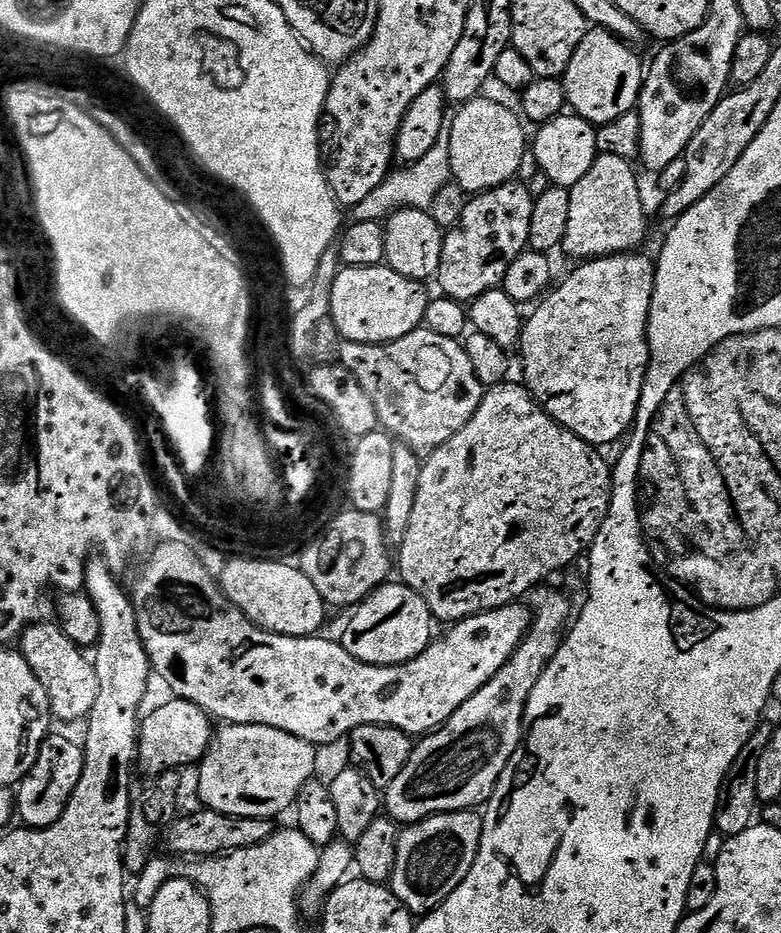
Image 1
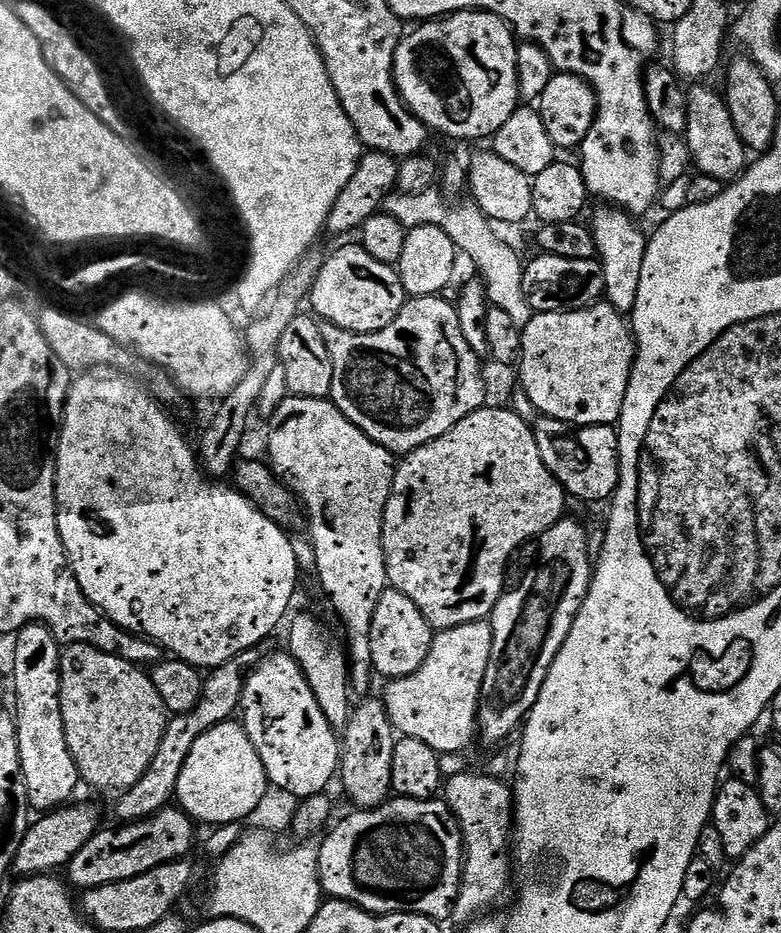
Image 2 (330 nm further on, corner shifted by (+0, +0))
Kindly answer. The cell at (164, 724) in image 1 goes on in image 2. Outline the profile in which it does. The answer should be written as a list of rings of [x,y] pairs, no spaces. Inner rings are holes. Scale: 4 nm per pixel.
[[[69,803],[63,808],[57,808],[39,817],[40,821],[33,823],[28,833],[22,838],[22,842],[16,851],[15,871],[21,877],[52,874],[63,869],[101,831],[100,812],[92,804]]]

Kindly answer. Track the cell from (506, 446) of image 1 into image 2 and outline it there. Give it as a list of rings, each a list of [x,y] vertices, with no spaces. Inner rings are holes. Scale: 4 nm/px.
[[[508,406],[504,408],[482,407],[476,412],[471,412],[469,416],[462,418],[462,422],[458,422],[458,426],[454,426],[446,434],[442,434],[442,438],[431,440],[430,443],[423,444],[422,447],[407,453],[399,461],[396,469],[392,493],[386,502],[384,511],[384,557],[386,558],[388,583],[402,594],[406,594],[406,598],[410,598],[410,602],[414,602],[414,606],[418,606],[418,610],[422,610],[422,614],[428,619],[433,629],[443,630],[470,622],[488,620],[494,606],[506,591],[504,571],[508,568],[508,559],[527,540],[535,541],[546,529],[557,524],[565,515],[565,490],[554,478],[554,474],[550,474],[546,462],[542,462],[542,454],[538,454],[538,442],[533,425],[527,424],[518,413],[511,412],[511,410],[512,408]]]

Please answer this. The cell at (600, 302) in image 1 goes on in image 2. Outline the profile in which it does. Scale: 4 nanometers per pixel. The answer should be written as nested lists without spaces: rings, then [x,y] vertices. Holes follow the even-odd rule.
[[[601,302],[593,308],[583,308],[577,312],[537,312],[529,325],[521,331],[522,346],[520,347],[520,359],[518,361],[518,380],[524,386],[524,392],[528,395],[528,400],[537,408],[537,413],[553,416],[555,420],[560,420],[563,424],[573,426],[591,426],[593,424],[615,425],[622,414],[622,406],[626,402],[626,390],[630,386],[630,374],[636,361],[636,337],[632,335],[632,329],[625,313],[619,312],[614,305]]]

